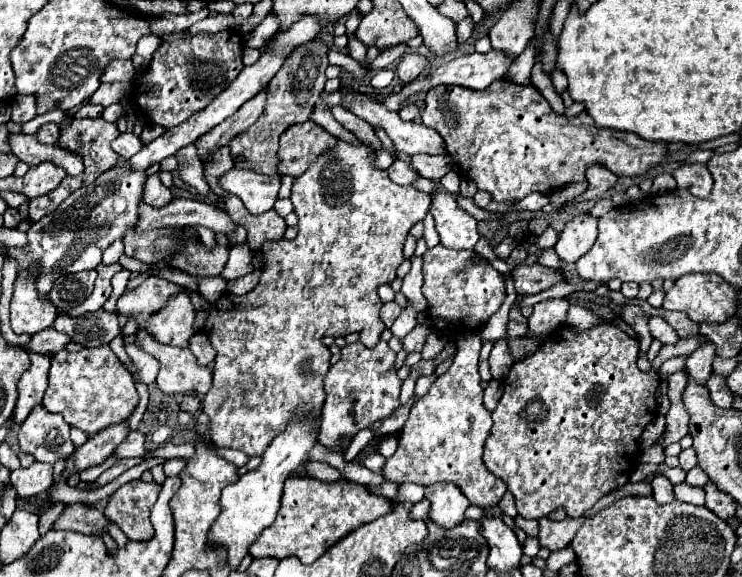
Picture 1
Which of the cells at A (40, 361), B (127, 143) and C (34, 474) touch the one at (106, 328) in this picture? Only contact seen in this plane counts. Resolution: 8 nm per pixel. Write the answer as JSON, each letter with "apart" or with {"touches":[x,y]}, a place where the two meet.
{"A":"apart","B":"apart","C":"apart"}

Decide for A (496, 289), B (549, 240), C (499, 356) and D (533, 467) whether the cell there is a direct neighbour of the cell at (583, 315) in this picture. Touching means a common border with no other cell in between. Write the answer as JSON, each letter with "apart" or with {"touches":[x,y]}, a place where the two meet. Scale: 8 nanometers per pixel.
{"A":"apart","B":"apart","C":"apart","D":{"touches":[585,330]}}

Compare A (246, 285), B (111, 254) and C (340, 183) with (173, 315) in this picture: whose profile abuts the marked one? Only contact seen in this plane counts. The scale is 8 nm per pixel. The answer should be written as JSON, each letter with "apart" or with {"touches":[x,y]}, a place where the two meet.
{"A":"apart","B":"apart","C":{"touches":[191,300]}}

